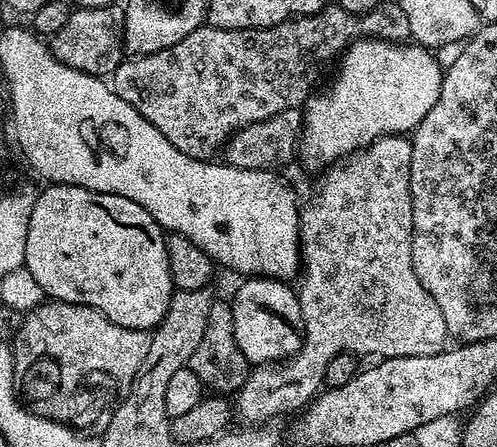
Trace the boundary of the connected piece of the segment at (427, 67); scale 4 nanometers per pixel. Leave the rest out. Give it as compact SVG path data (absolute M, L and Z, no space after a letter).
M356 38L339 57L340 73L332 88L324 93L308 97L302 108L302 127L298 145L298 160L308 168L323 169L337 160L351 156L362 148L369 148L379 136L411 134L430 114L430 106L438 102L438 90L442 90L442 64L435 60L429 49L415 42L389 42L375 38Z

